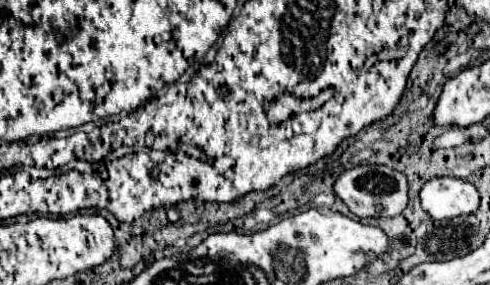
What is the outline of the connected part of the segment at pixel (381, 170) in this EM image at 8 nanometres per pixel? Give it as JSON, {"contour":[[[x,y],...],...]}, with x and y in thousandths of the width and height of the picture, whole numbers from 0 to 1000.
{"contour":[[[733,579],[696,607],[680,649],[684,684],[733,768],[810,761],[831,726],[831,628],[822,607],[786,579]]]}

